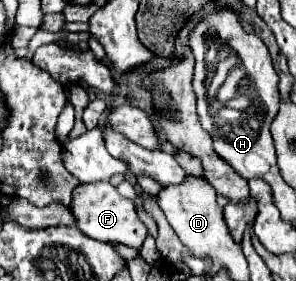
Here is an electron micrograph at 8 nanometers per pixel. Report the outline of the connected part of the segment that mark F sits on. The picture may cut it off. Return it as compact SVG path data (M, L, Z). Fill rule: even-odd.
M86 183L80 185L80 189L74 191L74 201L70 205L70 211L76 217L76 225L80 227L80 231L96 241L104 241L104 243L120 243L126 247L134 247L140 249L148 229L146 225L138 219L134 203L126 197L122 197L116 187L112 183Z

